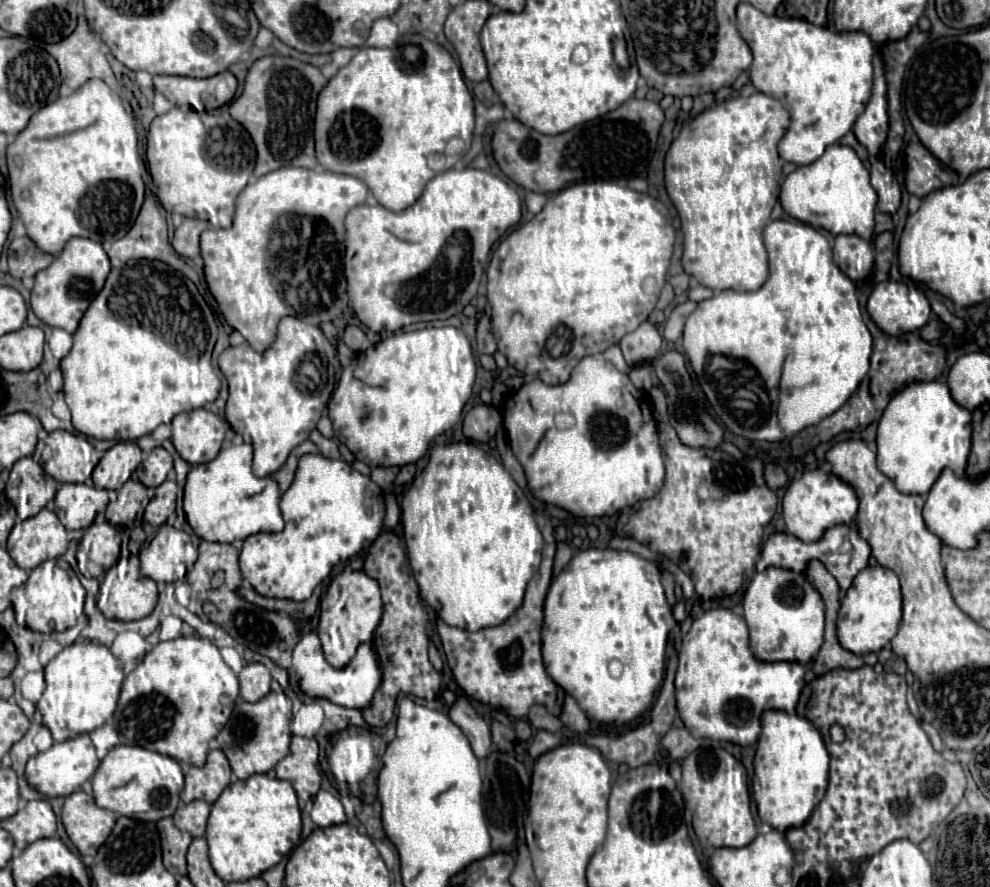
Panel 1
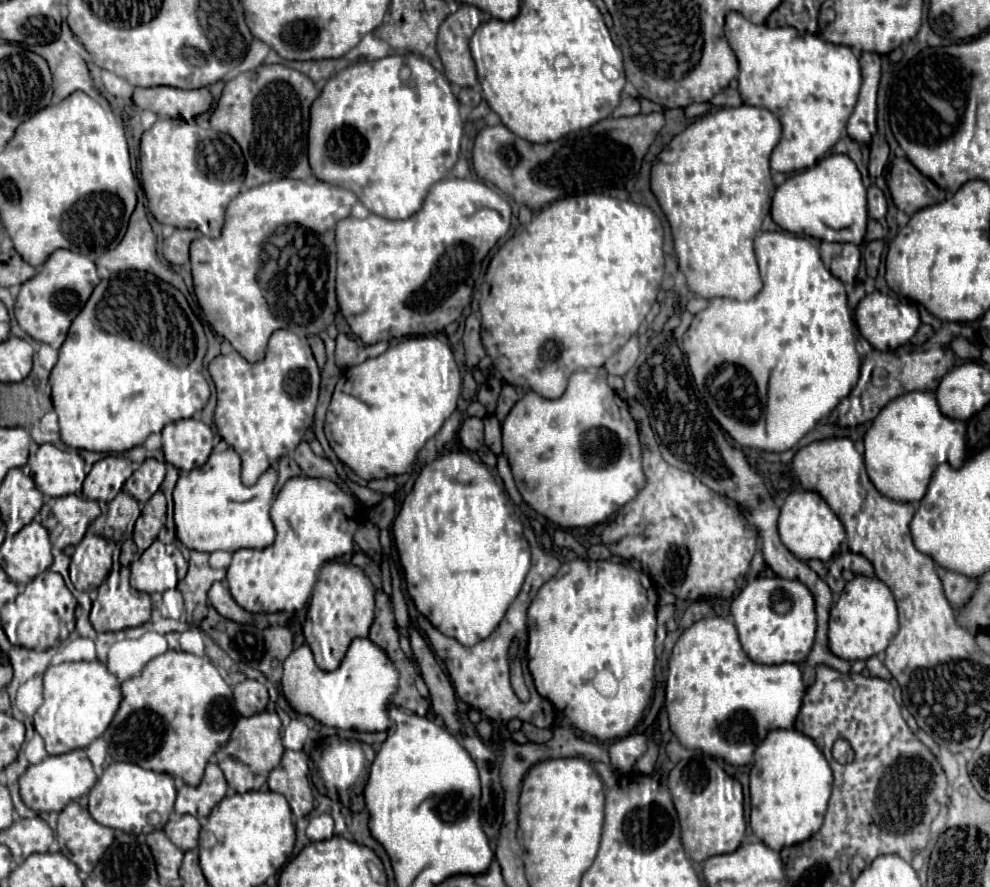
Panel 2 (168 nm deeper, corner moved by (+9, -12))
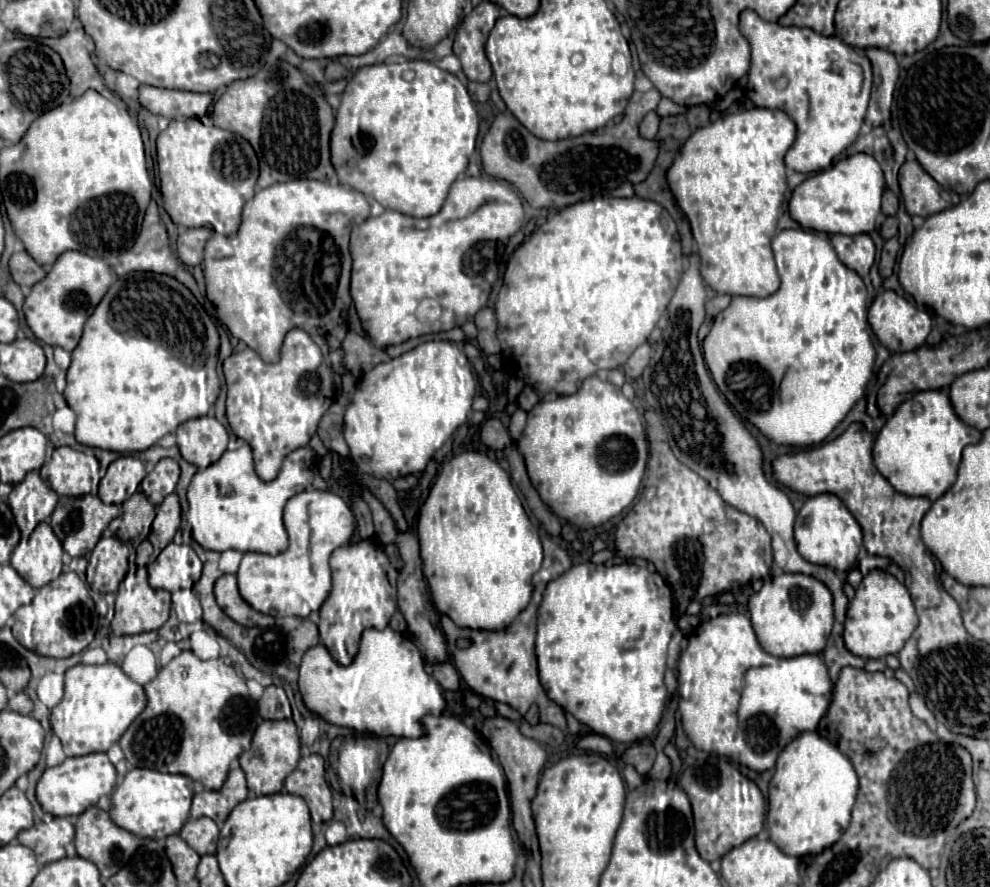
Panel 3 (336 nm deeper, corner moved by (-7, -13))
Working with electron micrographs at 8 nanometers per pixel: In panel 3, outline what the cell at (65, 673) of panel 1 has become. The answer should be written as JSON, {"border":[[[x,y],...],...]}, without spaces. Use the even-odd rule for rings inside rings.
{"border":[[[114,662],[102,666],[76,664],[66,670],[64,700],[52,708],[50,724],[60,738],[66,756],[84,756],[92,752],[108,752],[120,740],[134,718],[144,710],[146,694],[140,684],[130,680]]]}

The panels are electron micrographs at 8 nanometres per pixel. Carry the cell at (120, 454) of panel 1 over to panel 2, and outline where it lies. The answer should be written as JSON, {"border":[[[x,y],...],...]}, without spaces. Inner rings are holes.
{"border":[[[104,457],[94,463],[82,486],[83,497],[94,501],[112,501],[132,475],[132,463],[126,457]]]}

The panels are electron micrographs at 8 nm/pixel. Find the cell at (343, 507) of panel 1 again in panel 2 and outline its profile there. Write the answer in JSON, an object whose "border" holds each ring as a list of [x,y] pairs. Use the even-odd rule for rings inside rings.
{"border":[[[292,477],[274,499],[274,513],[270,513],[276,527],[276,541],[260,551],[236,551],[228,567],[228,587],[240,607],[250,613],[278,613],[298,611],[306,605],[316,585],[316,577],[328,561],[340,559],[354,551],[354,533],[358,529],[358,503],[338,483],[318,477]]]}

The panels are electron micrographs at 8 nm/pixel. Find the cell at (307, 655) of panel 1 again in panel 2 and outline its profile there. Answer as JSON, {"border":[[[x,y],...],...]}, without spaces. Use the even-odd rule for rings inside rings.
{"border":[[[354,639],[340,667],[330,673],[320,671],[316,667],[308,645],[294,649],[283,663],[282,692],[283,695],[286,695],[288,703],[292,705],[292,709],[296,709],[302,715],[310,715],[316,721],[320,721],[328,727],[336,727],[336,729],[356,729],[356,731],[386,731],[386,729],[390,729],[392,721],[388,717],[386,703],[388,703],[388,697],[396,691],[396,687],[398,687],[398,673],[396,673],[392,661],[388,661],[386,653],[380,647],[376,647],[370,639]]]}

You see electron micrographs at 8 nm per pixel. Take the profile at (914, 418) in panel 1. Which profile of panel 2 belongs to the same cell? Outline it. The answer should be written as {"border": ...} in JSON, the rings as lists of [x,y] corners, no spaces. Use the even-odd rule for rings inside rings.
{"border":[[[912,391],[896,397],[878,413],[872,427],[866,431],[864,447],[866,469],[874,487],[894,501],[918,503],[938,465],[948,463],[952,469],[964,465],[966,425],[944,417],[934,393]]]}

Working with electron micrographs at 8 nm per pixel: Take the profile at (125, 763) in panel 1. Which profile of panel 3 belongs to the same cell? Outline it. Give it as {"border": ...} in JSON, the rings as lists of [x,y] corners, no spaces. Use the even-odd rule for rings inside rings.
{"border":[[[134,768],[112,792],[110,818],[116,822],[116,826],[136,836],[160,840],[180,832],[184,822],[190,818],[192,796],[194,796],[194,780],[188,776],[162,774],[158,770],[148,768]]]}

